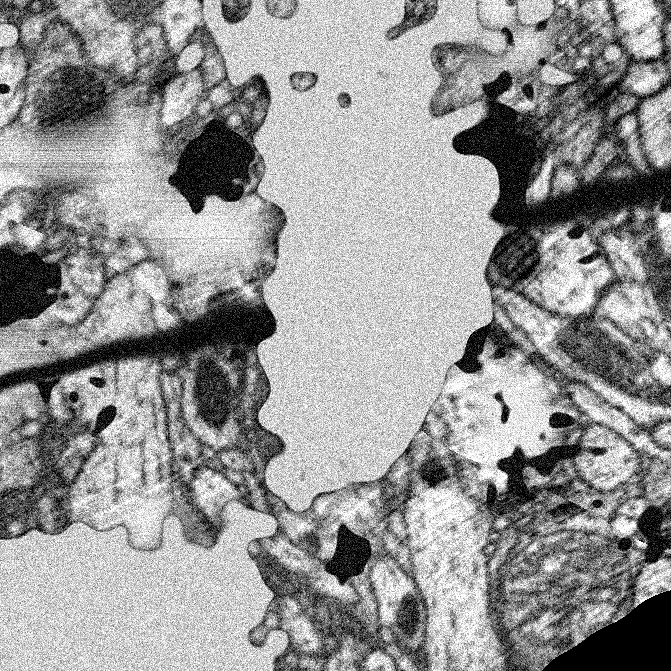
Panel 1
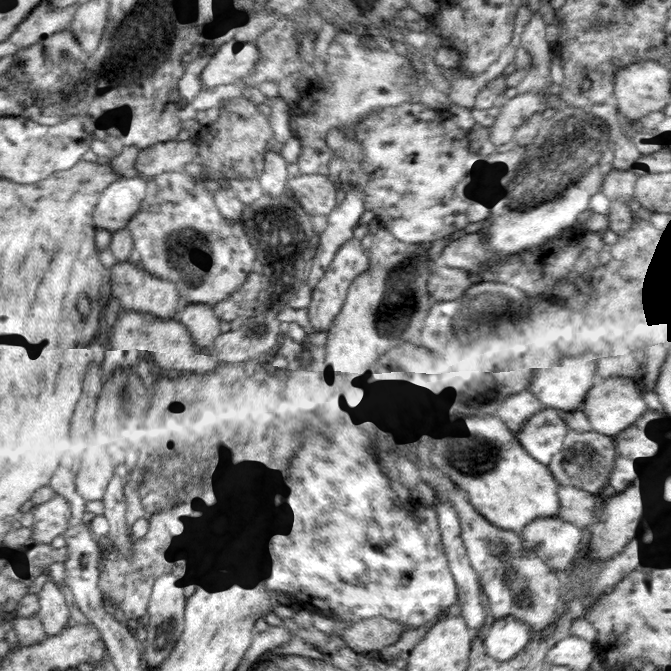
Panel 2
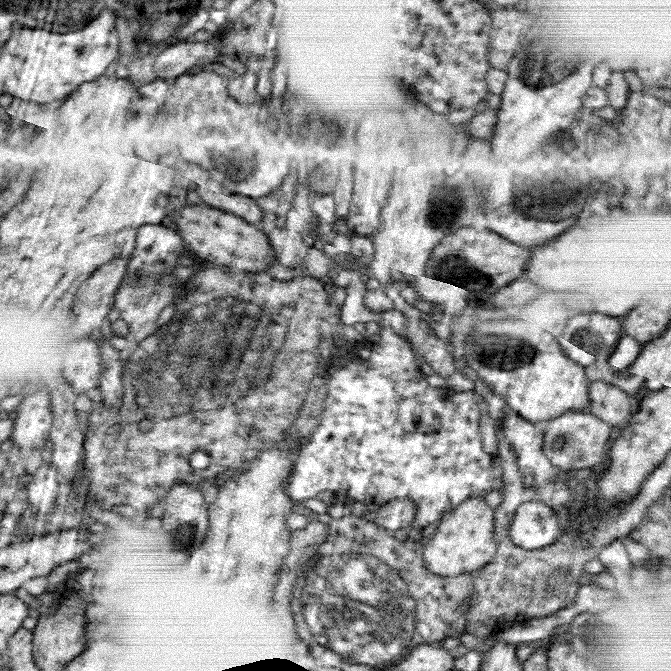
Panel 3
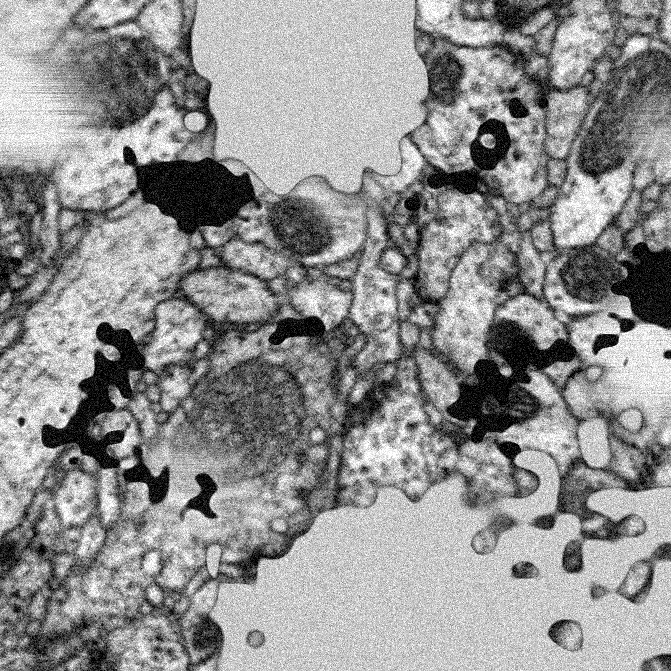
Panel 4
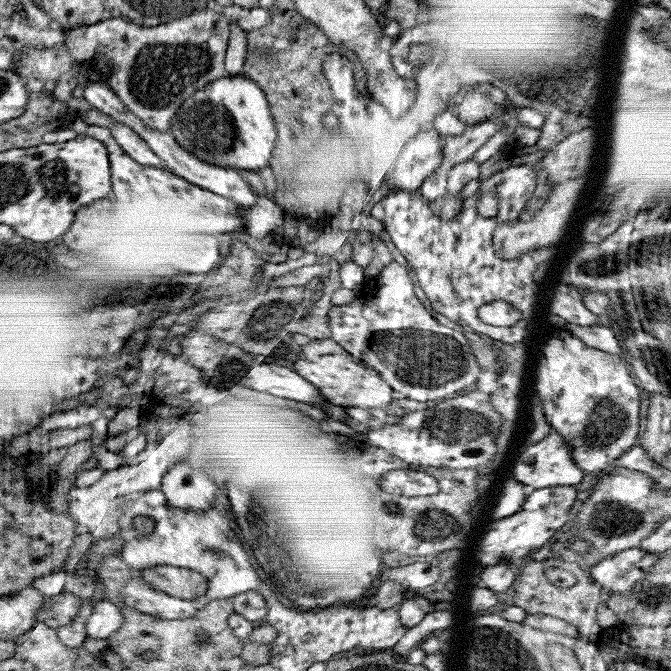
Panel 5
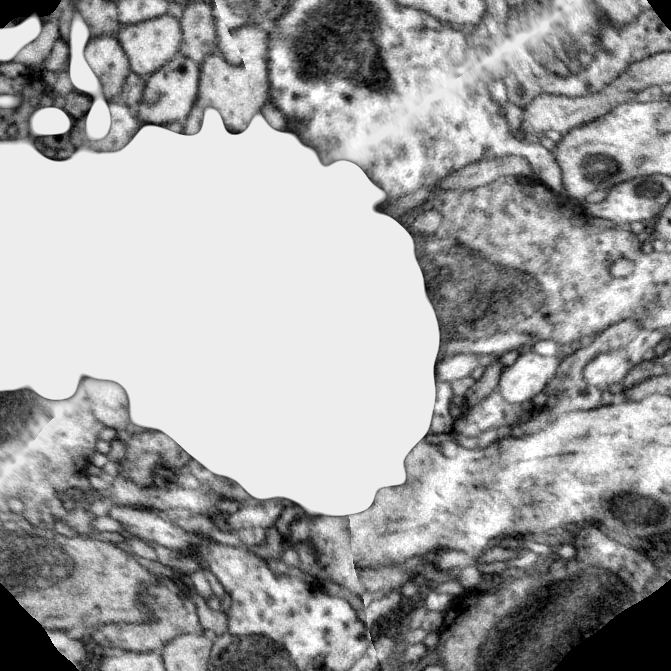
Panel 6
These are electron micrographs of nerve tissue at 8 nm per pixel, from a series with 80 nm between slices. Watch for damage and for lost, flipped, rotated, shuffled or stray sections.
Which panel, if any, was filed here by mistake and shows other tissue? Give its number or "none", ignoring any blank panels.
5

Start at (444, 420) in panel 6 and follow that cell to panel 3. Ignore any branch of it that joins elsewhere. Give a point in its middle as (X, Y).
(157, 251)

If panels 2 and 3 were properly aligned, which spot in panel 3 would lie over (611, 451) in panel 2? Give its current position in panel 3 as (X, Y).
(617, 331)

